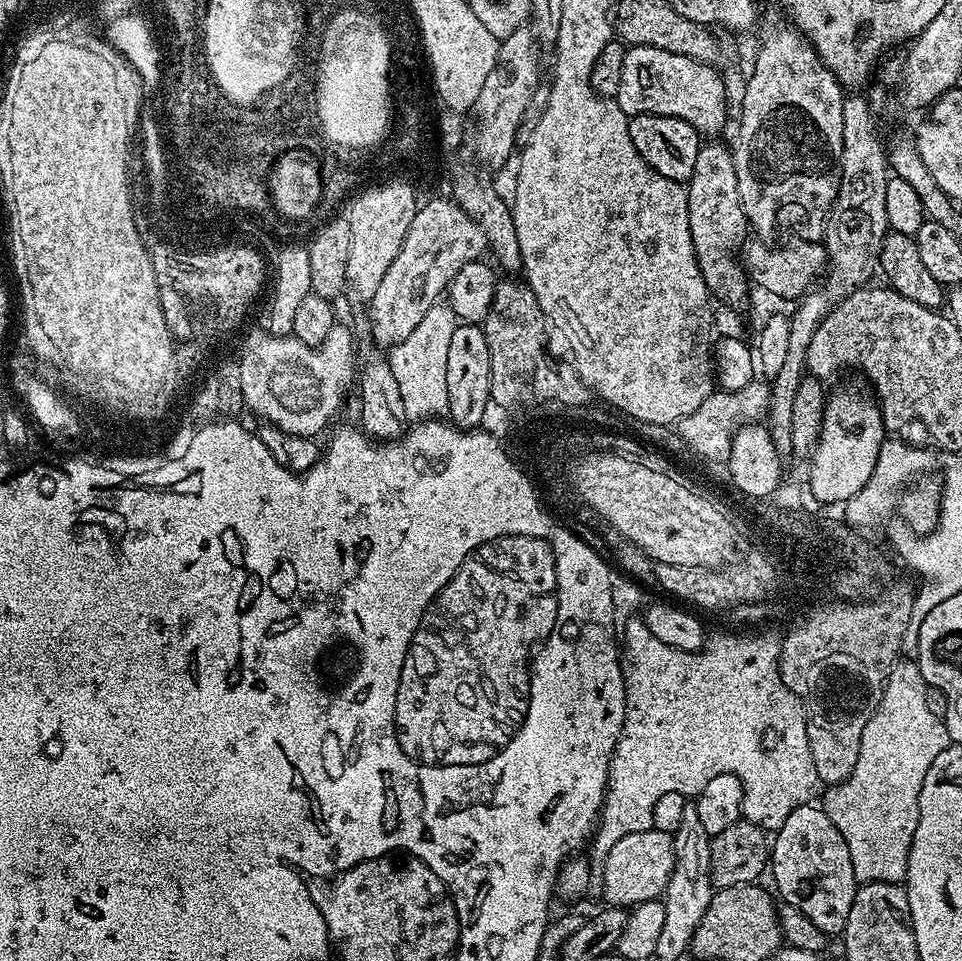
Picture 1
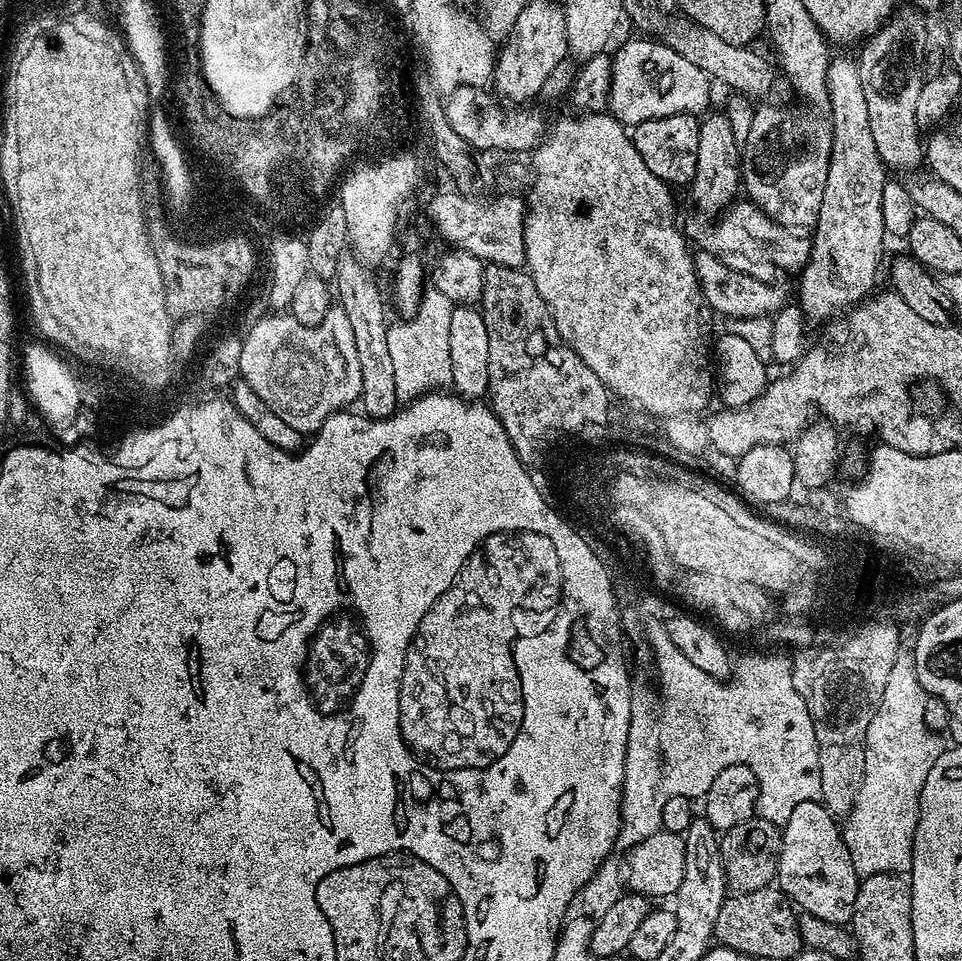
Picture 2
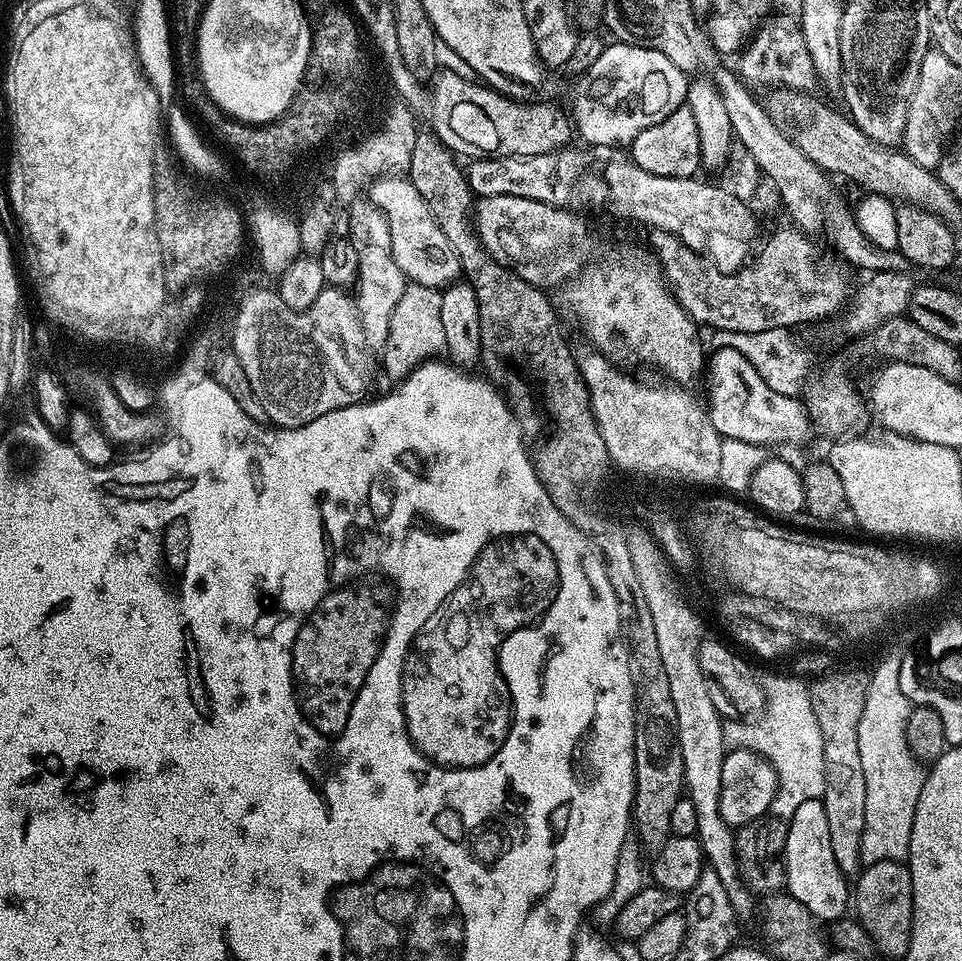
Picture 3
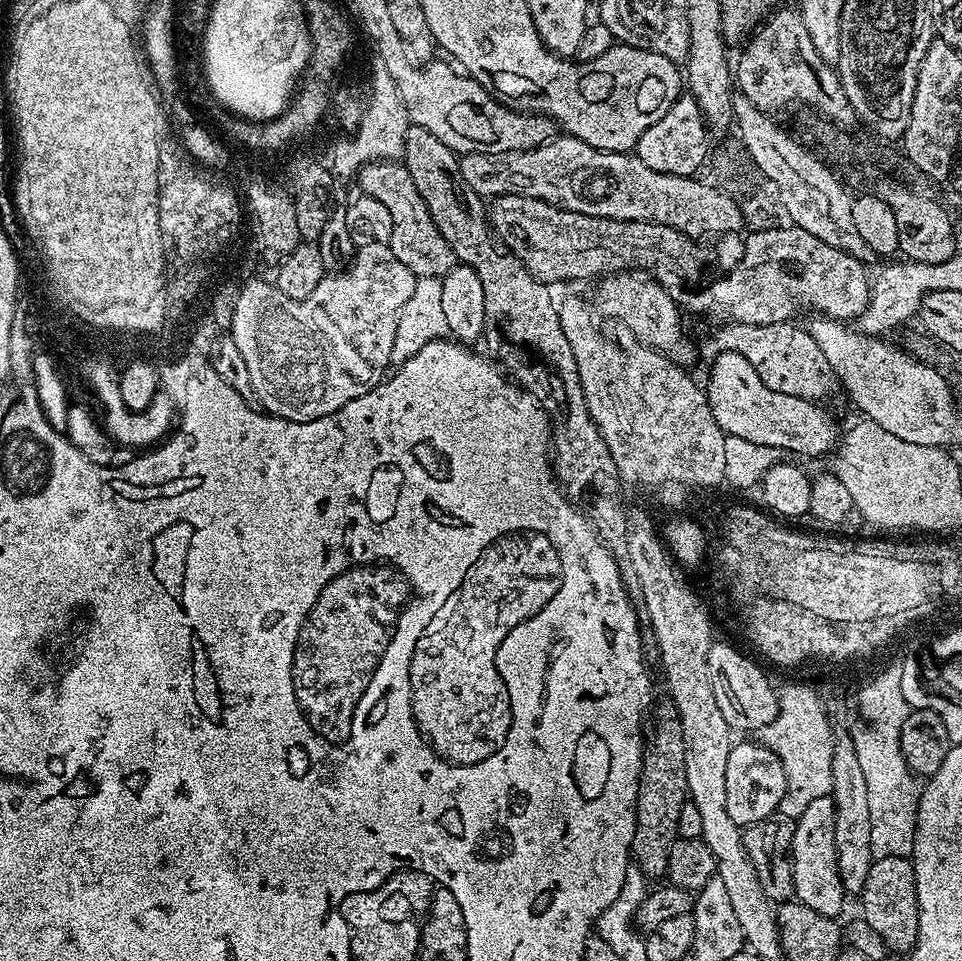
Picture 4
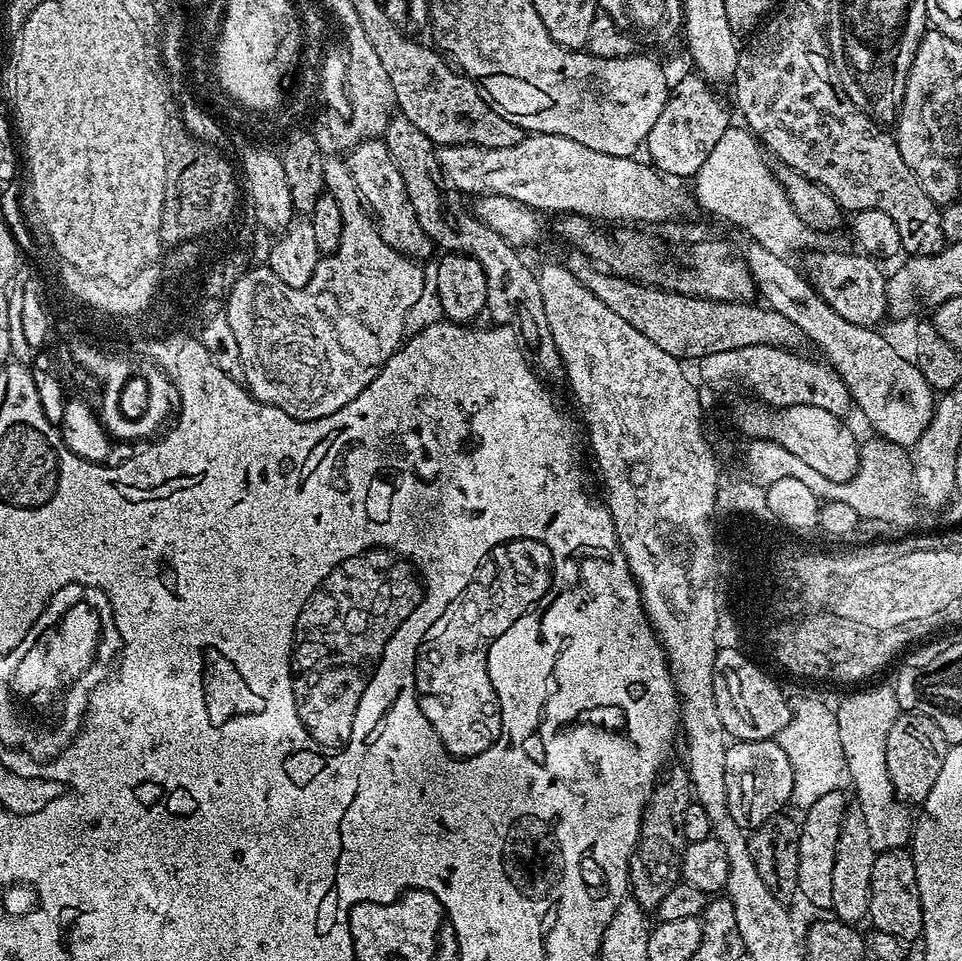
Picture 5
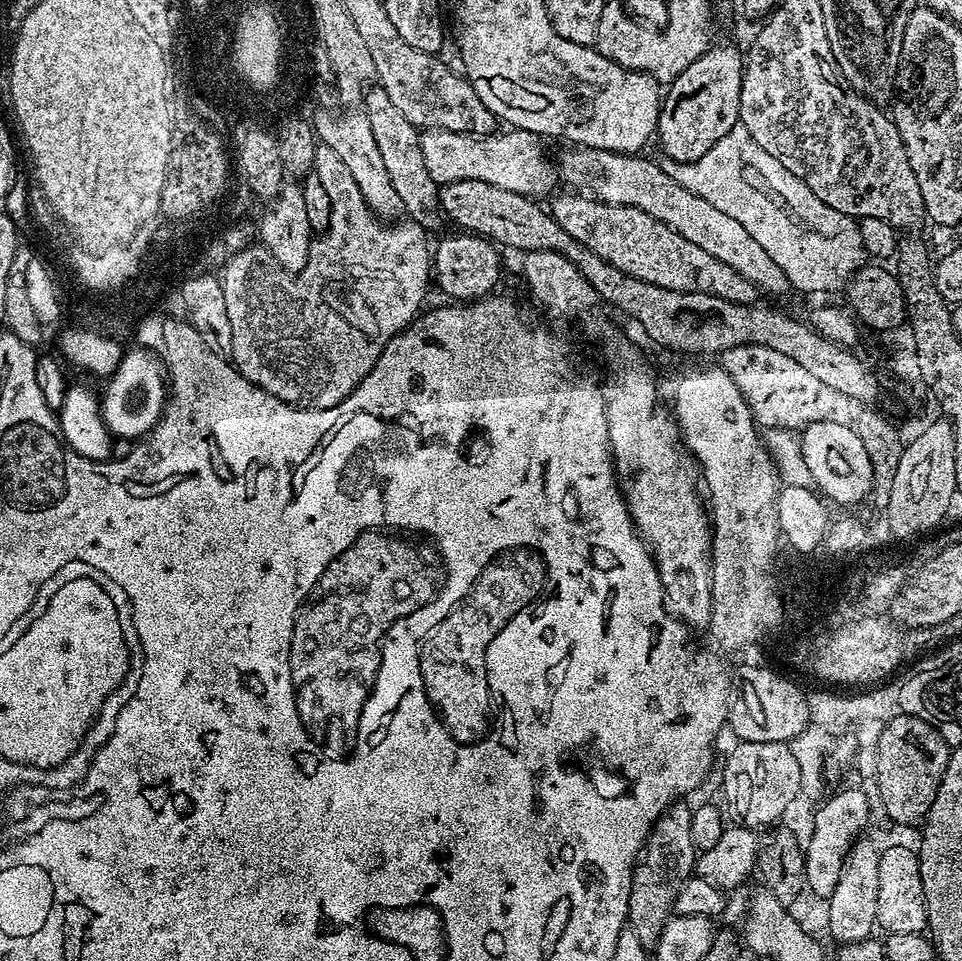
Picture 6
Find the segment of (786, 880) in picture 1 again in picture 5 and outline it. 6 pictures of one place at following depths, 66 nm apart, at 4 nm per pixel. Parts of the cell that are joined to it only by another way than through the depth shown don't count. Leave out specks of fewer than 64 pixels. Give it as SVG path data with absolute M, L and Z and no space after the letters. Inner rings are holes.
M837 790L818 798L814 806L804 813L804 820L799 821L800 837L798 838L798 886L799 895L805 896L816 908L831 909L834 898L834 854L838 846L838 834L842 826L844 813L850 807L850 800Z

